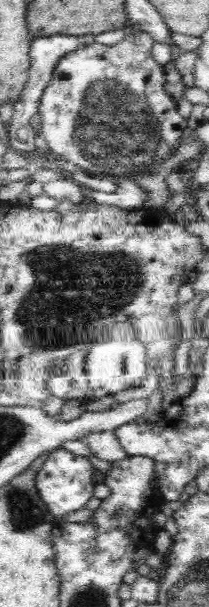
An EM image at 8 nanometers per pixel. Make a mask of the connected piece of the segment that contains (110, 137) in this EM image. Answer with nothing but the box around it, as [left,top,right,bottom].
[38,28,188,178]

